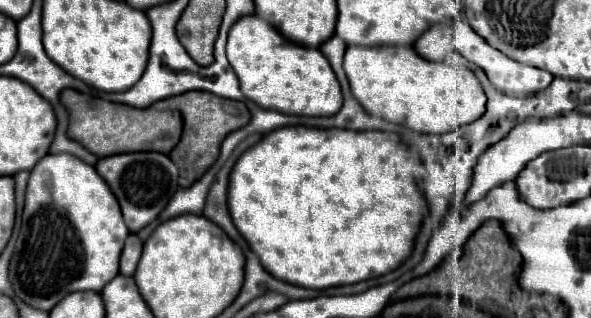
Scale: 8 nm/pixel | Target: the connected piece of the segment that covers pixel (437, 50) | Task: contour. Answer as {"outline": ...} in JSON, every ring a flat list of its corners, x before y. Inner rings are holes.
{"outline":[[440,22,428,28,416,42,414,42,416,52,424,56,426,60,442,62,448,52,452,50,452,22]]}

